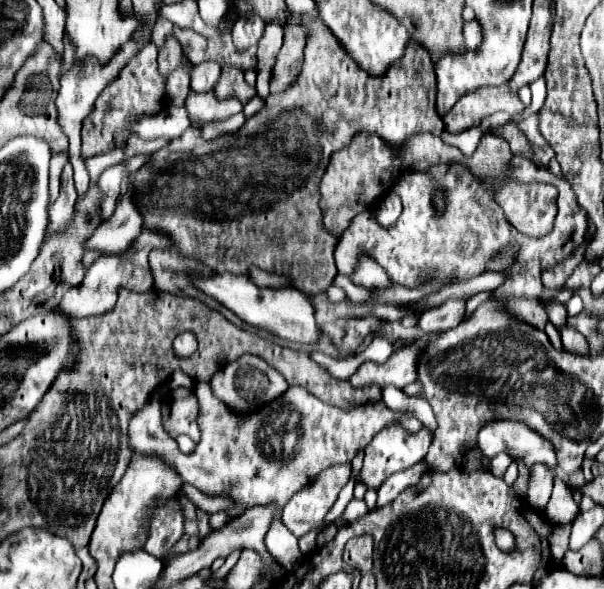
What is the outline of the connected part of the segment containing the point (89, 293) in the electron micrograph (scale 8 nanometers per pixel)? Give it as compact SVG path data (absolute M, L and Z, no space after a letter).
M143 230L143 234L133 242L133 246L129 246L129 250L121 256L101 256L93 262L91 268L87 268L87 276L79 286L73 286L65 292L63 300L59 306L55 306L55 310L61 310L61 314L69 314L69 320L75 318L85 318L85 316L95 316L95 314L105 314L109 310L113 310L115 302L117 302L117 294L119 288L127 288L133 292L147 292L153 288L153 278L147 266L147 254L155 248L165 250L169 248L171 242L153 230Z

